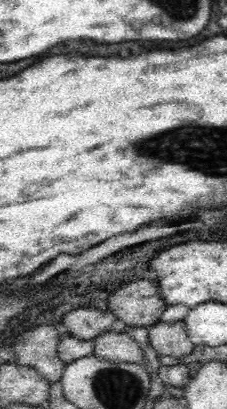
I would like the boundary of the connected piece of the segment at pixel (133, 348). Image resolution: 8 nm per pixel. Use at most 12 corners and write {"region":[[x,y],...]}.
{"region":[[104,333],[96,355],[108,363],[141,365],[144,349],[132,336]]}

